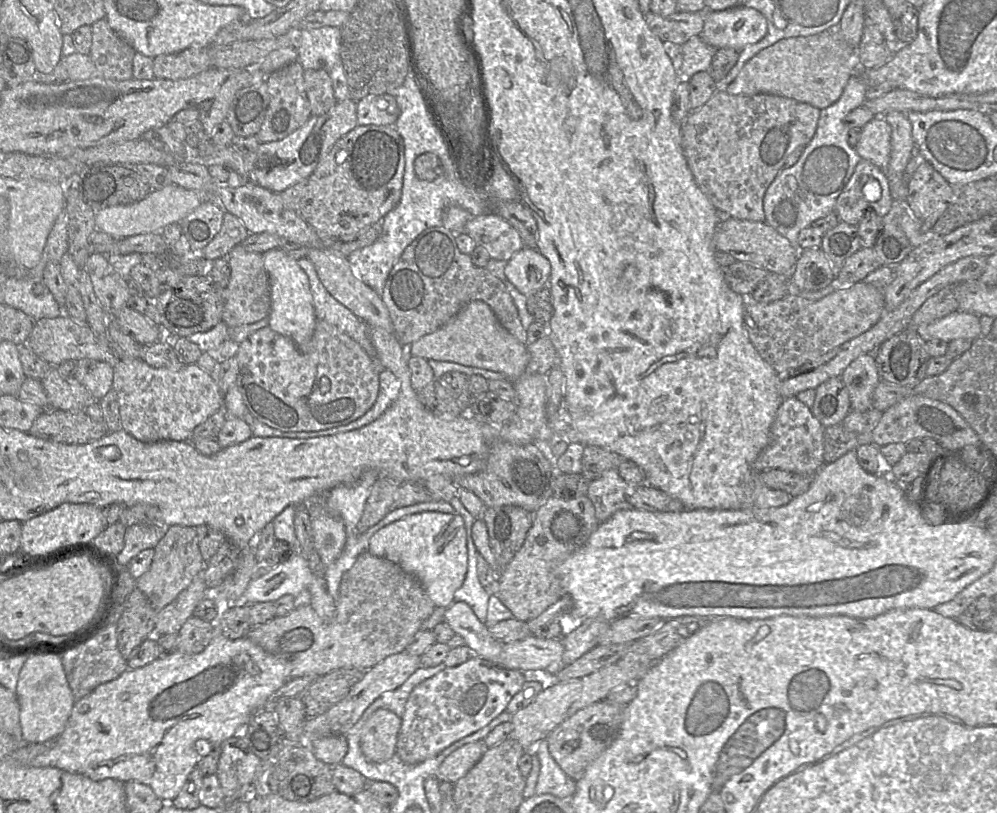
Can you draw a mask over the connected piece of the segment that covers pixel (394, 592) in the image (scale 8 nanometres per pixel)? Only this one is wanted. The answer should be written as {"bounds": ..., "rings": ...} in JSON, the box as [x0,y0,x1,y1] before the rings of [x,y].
{"bounds":[246,551,434,678],"rings":[[[366,551],[358,556],[341,579],[333,620],[322,619],[311,604],[298,604],[286,616],[277,616],[264,624],[252,626],[246,637],[286,662],[290,666],[291,678],[307,674],[321,676],[339,668],[368,670],[386,657],[404,651],[434,609],[434,603],[413,575],[405,572],[399,565]]]}

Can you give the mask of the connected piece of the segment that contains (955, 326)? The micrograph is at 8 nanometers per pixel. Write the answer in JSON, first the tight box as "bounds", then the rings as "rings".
{"bounds":[916,310,981,343],"rings":[[[957,310],[935,322],[920,325],[916,331],[926,341],[931,338],[947,343],[959,338],[975,340],[981,336],[980,317]]]}

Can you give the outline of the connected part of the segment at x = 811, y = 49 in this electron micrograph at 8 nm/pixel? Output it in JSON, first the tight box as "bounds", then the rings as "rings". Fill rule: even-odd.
{"bounds":[725,26,859,110],"rings":[[[839,26],[811,36],[782,39],[761,50],[749,60],[725,90],[730,95],[773,94],[810,104],[820,110],[834,104],[842,95],[849,79],[859,69],[859,54],[840,33]]]}

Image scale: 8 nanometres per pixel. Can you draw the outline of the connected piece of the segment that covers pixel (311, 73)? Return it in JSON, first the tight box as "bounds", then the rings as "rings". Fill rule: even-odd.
{"bounds":[304,70,336,115],"rings":[[[304,70],[304,84],[312,115],[323,115],[336,104],[332,79],[325,70]]]}

